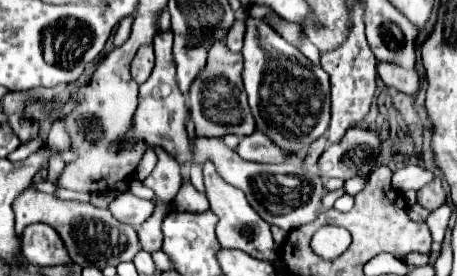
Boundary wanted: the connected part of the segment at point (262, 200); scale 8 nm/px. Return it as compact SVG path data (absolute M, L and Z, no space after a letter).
M160 32L154 38L154 54L156 54L156 66L150 74L150 78L140 86L140 100L138 110L134 114L132 128L126 132L122 142L112 142L110 152L118 152L120 144L126 148L132 148L136 142L144 142L148 148L162 148L170 156L176 158L176 162L182 164L206 164L214 162L216 172L226 180L228 184L240 188L246 194L248 204L264 218L268 224L280 226L282 230L290 232L298 226L304 226L312 222L320 212L320 198L322 198L322 180L314 170L304 170L296 162L282 162L282 164L258 164L258 162L246 162L234 154L224 142L218 138L206 138L196 136L190 138L186 130L188 120L188 104L184 94L180 92L176 78L174 78L174 66L170 66L170 54L172 54L172 32Z

